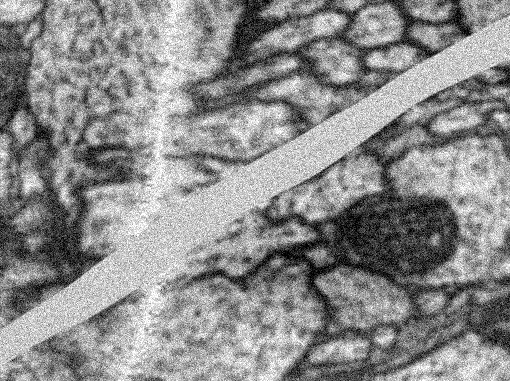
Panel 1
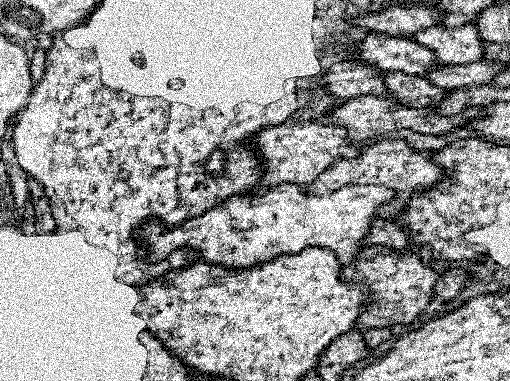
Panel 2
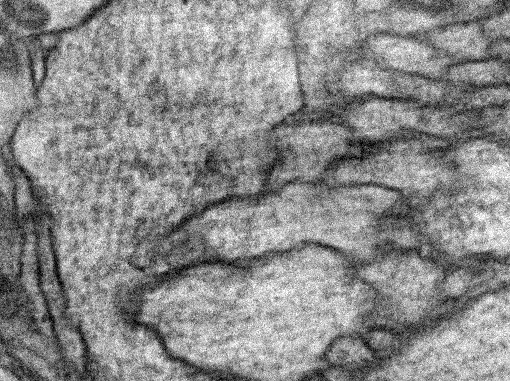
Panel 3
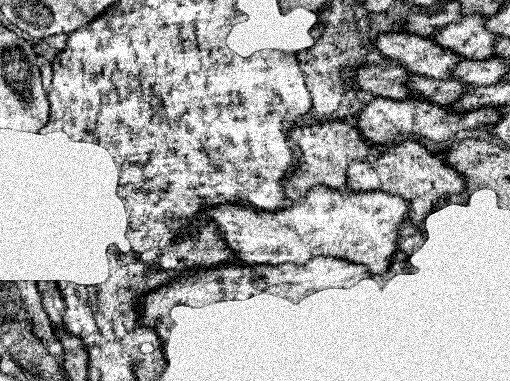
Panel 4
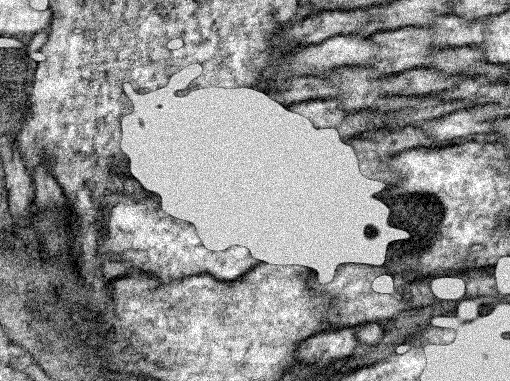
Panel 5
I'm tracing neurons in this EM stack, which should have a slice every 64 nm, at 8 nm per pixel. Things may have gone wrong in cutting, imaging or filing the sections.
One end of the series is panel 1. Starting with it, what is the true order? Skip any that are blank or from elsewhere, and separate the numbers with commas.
1, 5, 2, 3, 4

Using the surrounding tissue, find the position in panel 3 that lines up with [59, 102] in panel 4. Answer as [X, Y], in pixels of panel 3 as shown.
[51, 97]

